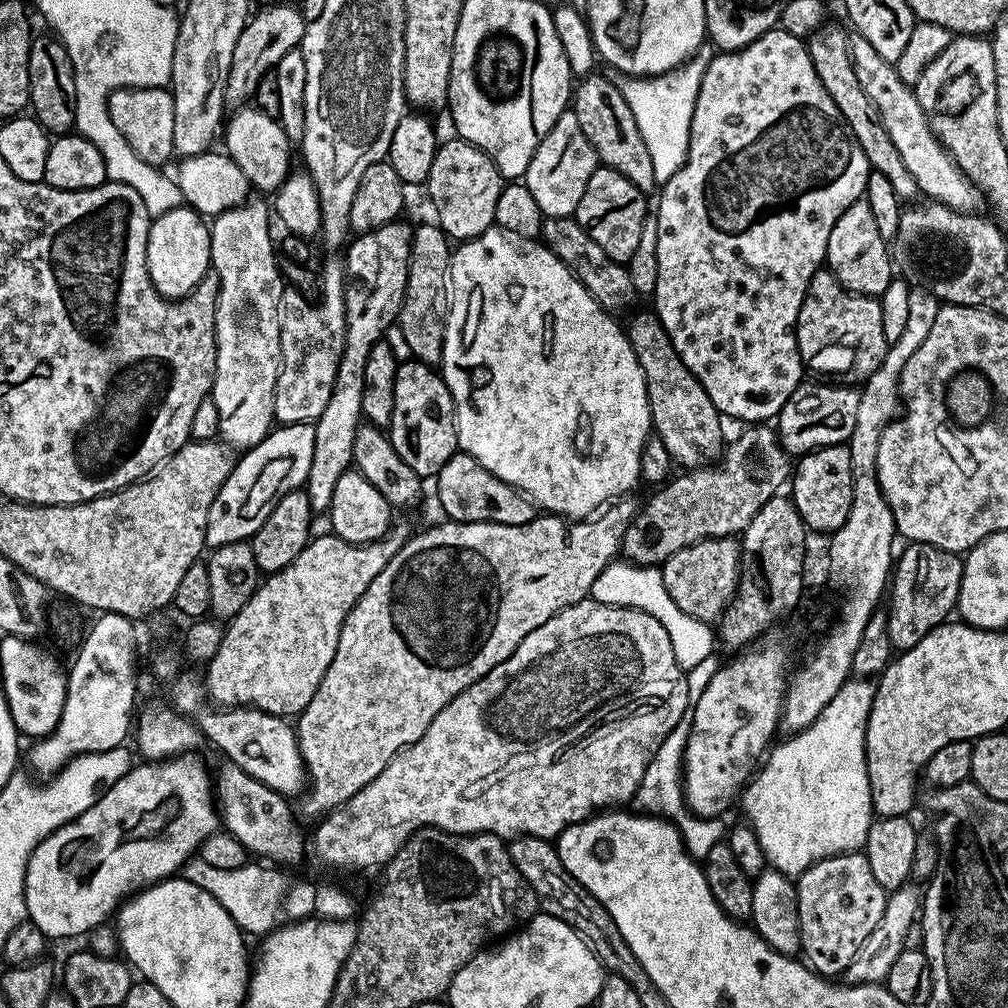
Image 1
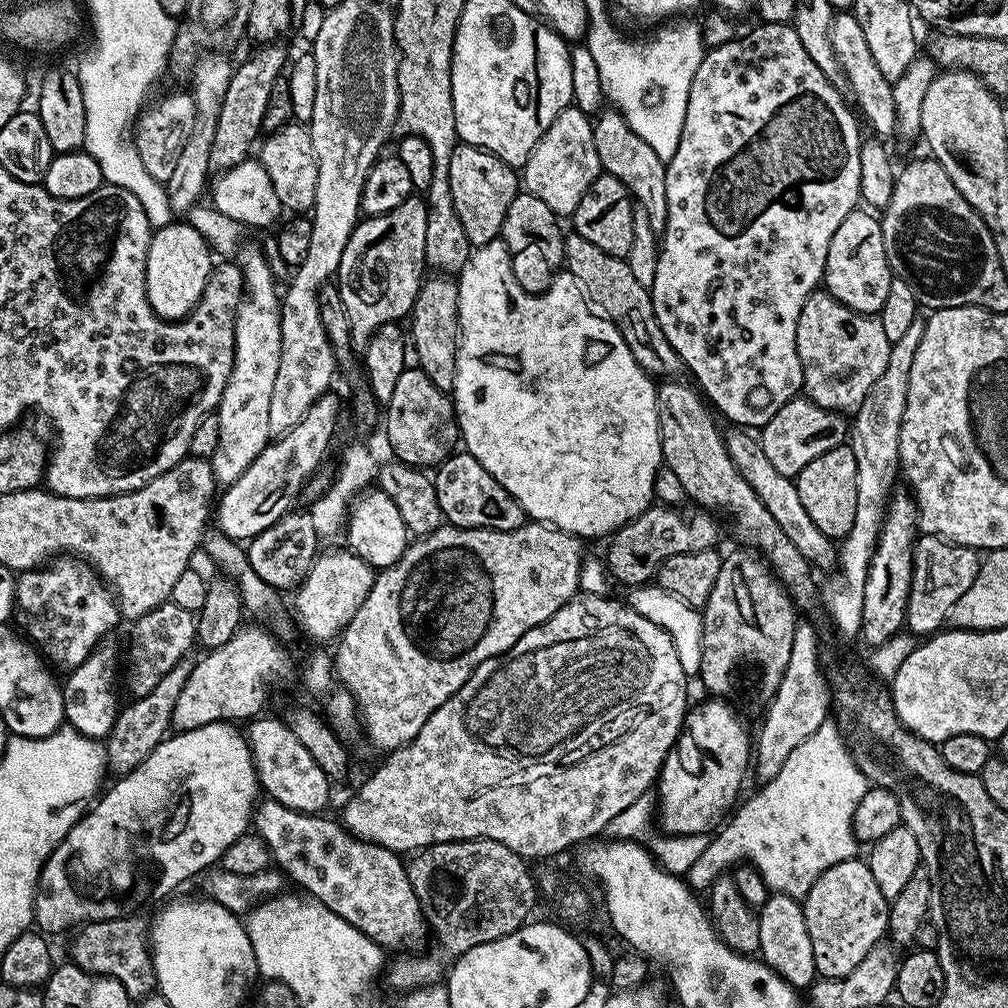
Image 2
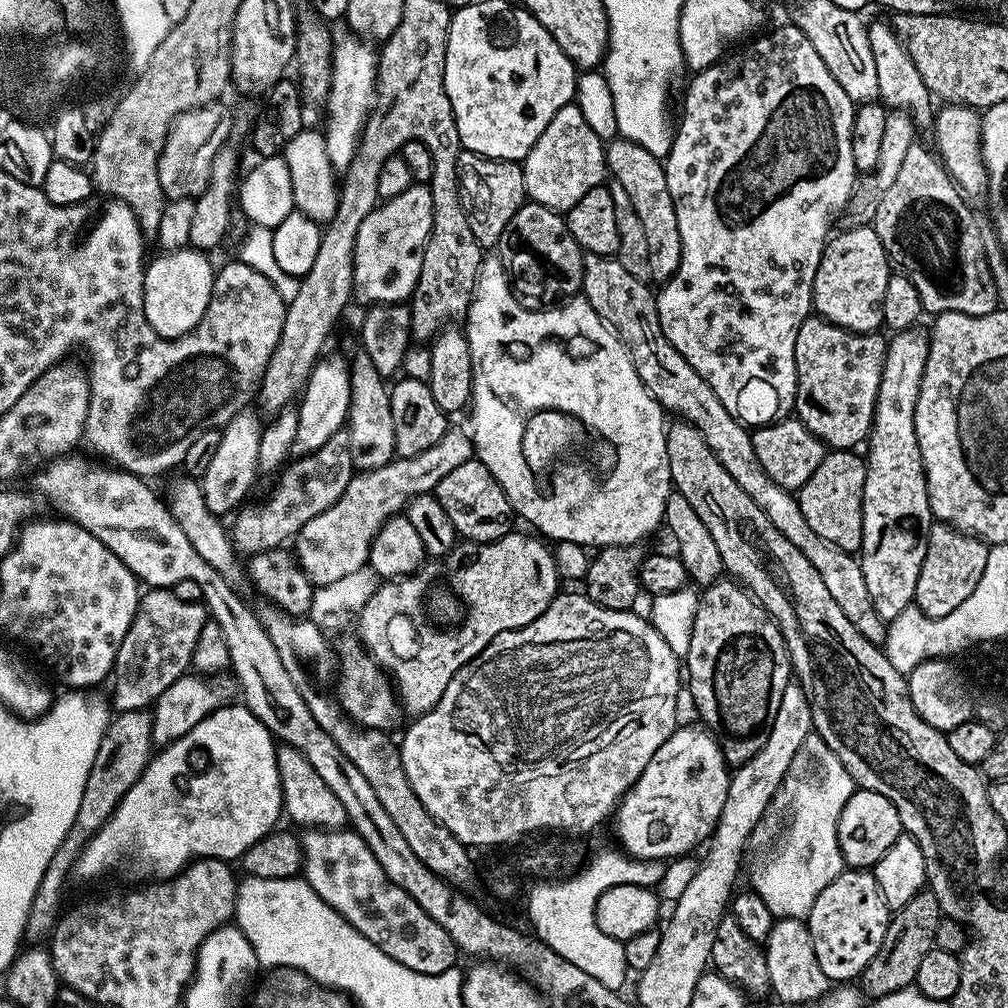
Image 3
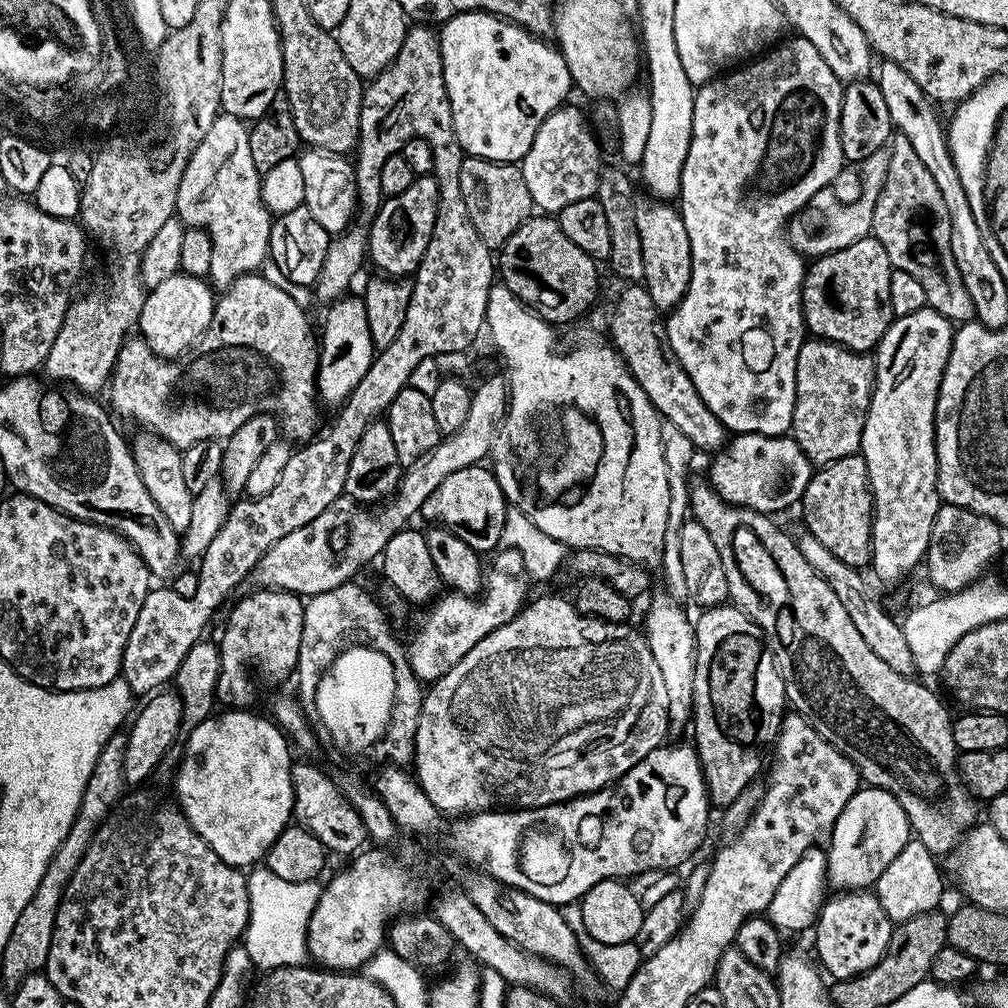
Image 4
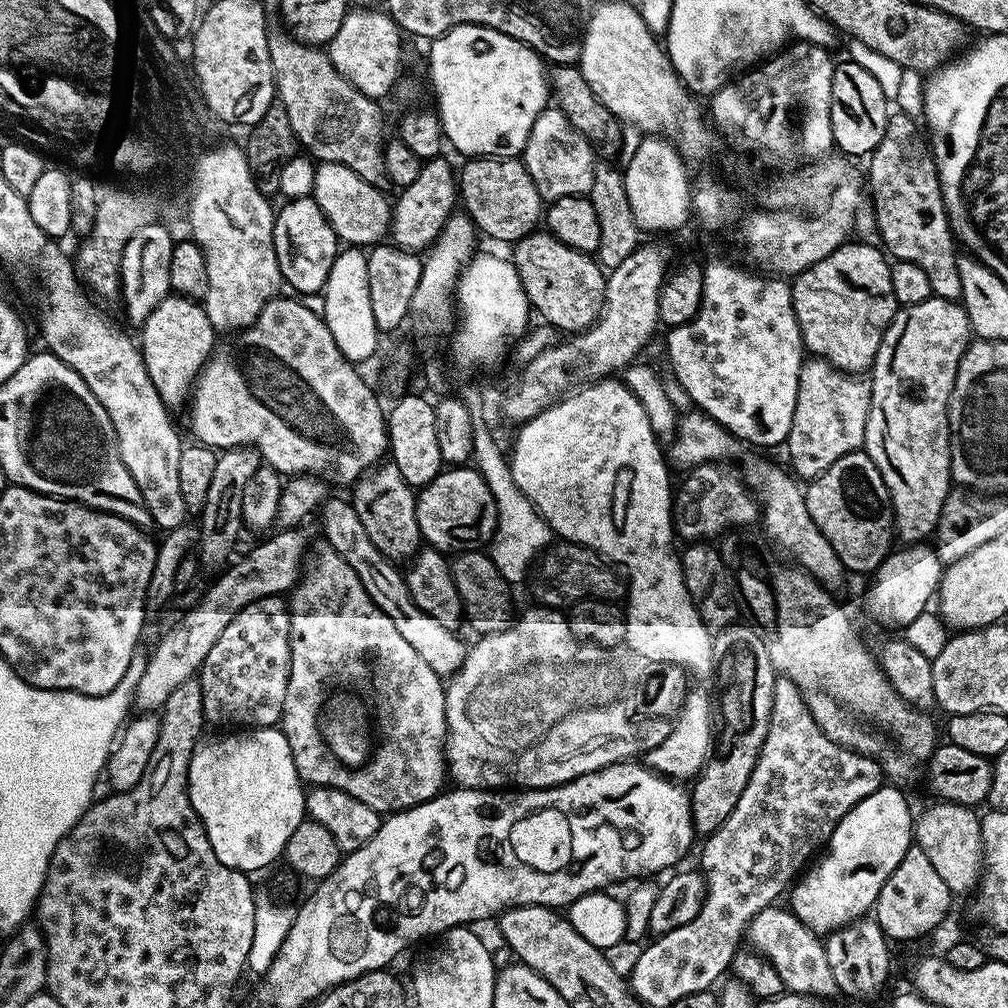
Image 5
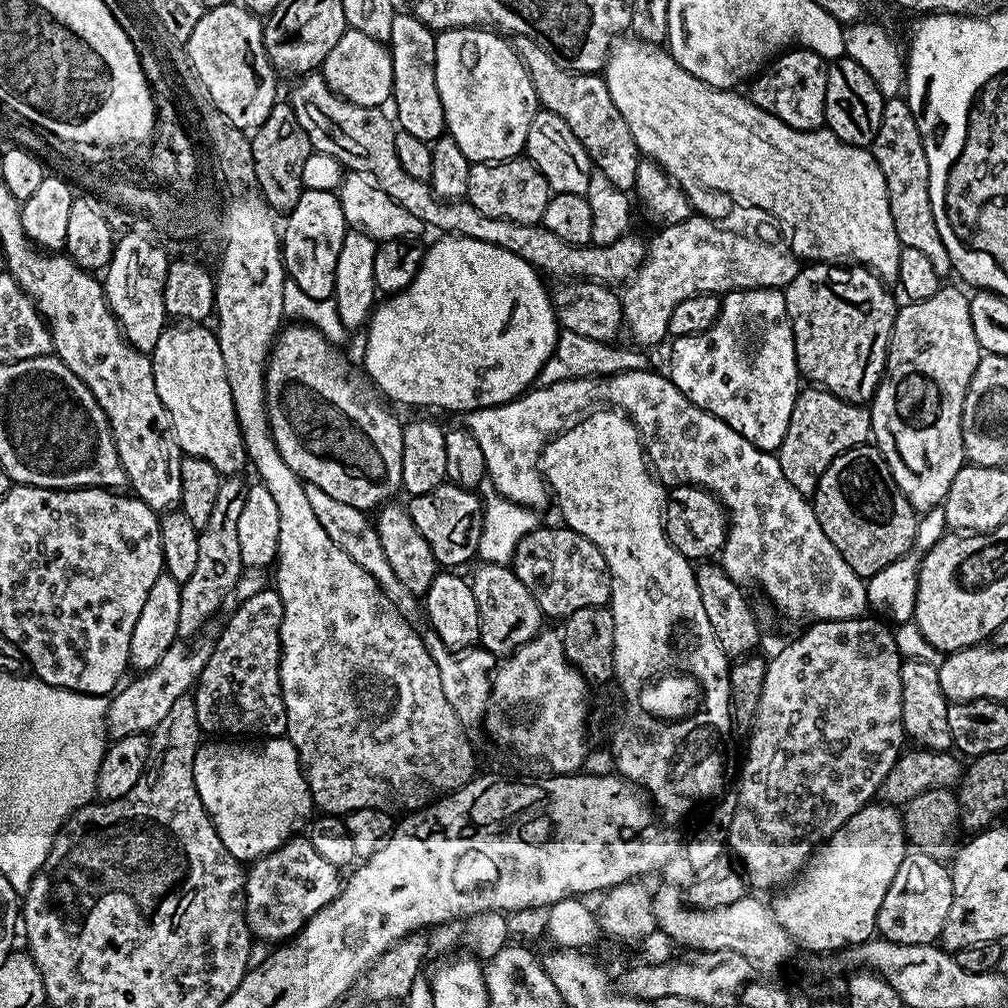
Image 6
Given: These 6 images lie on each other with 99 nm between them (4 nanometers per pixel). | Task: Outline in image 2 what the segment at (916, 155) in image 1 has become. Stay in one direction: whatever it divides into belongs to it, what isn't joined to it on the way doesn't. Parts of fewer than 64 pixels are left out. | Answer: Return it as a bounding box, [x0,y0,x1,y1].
[832,10,896,138]

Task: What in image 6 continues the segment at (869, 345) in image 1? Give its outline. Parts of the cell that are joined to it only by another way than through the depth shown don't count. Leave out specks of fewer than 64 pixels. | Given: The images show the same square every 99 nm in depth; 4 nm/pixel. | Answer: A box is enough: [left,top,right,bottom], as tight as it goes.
[778,388,872,497]

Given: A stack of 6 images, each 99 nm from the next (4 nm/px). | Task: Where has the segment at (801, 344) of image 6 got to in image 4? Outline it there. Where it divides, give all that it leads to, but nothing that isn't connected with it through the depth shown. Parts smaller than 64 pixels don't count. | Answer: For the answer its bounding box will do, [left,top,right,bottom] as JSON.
[802,234,893,353]

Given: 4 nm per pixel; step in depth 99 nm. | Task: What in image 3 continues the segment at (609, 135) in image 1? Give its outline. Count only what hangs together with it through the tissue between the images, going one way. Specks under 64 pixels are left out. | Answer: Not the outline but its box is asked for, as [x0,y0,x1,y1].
[606,138,682,280]

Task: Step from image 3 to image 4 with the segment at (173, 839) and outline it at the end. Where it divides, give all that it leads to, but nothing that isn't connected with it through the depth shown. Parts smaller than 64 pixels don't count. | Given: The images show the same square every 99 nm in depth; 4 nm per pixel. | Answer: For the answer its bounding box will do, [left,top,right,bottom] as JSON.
[175,710,294,870]

